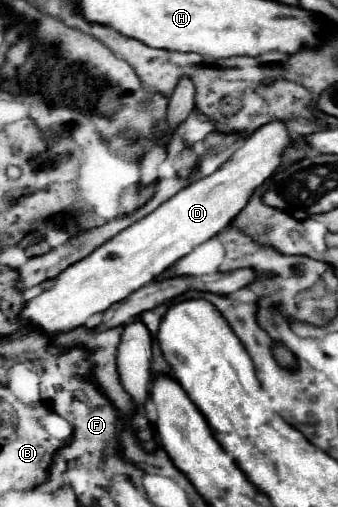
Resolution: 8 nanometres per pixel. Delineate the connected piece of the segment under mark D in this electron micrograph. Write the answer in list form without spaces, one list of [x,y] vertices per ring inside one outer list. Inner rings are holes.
[[[271,121],[263,127],[259,127],[253,135],[249,135],[243,141],[243,145],[213,175],[203,177],[203,179],[191,183],[189,187],[181,189],[175,197],[165,201],[159,209],[155,209],[147,217],[135,221],[131,227],[123,229],[119,235],[115,235],[101,247],[97,247],[85,259],[69,265],[61,275],[57,275],[53,287],[41,291],[37,297],[27,301],[27,305],[21,311],[21,317],[27,317],[35,327],[39,327],[51,335],[65,333],[79,325],[85,325],[93,315],[107,311],[113,303],[123,301],[133,291],[155,281],[165,269],[175,265],[181,257],[189,255],[197,245],[209,241],[211,237],[221,233],[225,227],[229,227],[231,221],[245,209],[245,205],[249,203],[255,189],[259,189],[281,167],[281,157],[289,147],[291,147],[291,135],[283,121]]]

